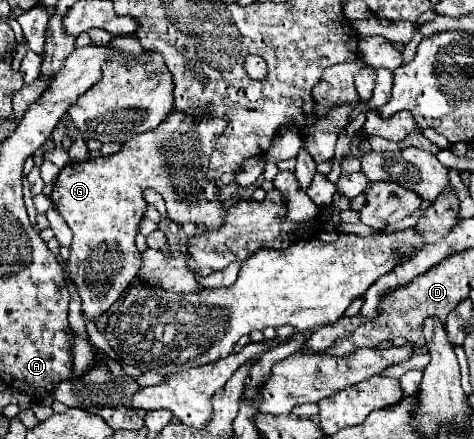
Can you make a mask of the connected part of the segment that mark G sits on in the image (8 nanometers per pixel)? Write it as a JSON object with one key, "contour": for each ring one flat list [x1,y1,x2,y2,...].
{"contour":[[172,110,156,130,148,130,134,136,122,146,120,152,110,156,98,156,96,160,70,162,60,170,50,200,74,234,70,246,70,258,66,260,66,264,72,282,78,286,82,298,82,312,88,320,96,320,102,312,106,312,120,298,120,294,132,284,132,280,140,270,142,254,138,252,134,238,138,234,138,224,144,218,148,206,148,202,144,200,144,190,152,188,162,194,162,198,166,200,168,214,172,220,176,218,176,224,194,222,196,226,204,226,206,230,218,230,224,224,228,206,218,200,220,186,214,180,206,178,212,150,224,126,226,120,208,116,206,112,200,112,200,116,198,114,192,116,186,112]]}

